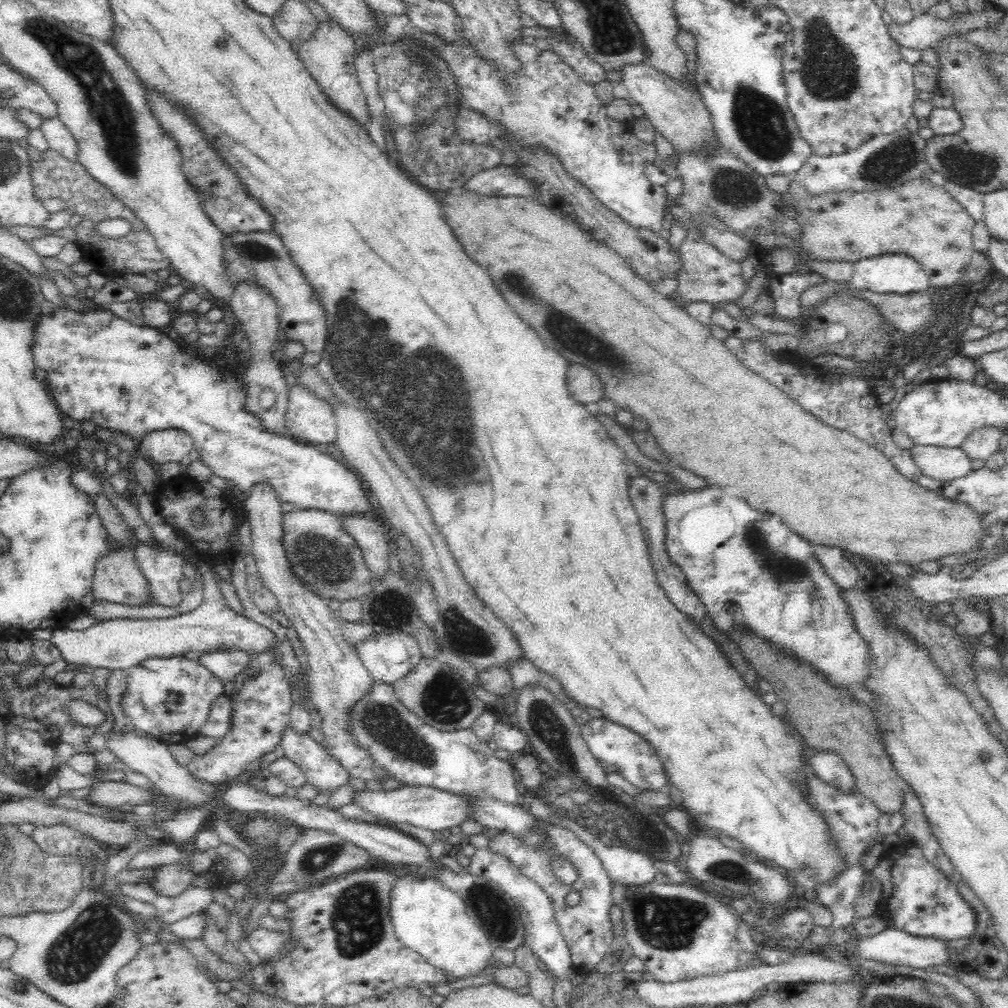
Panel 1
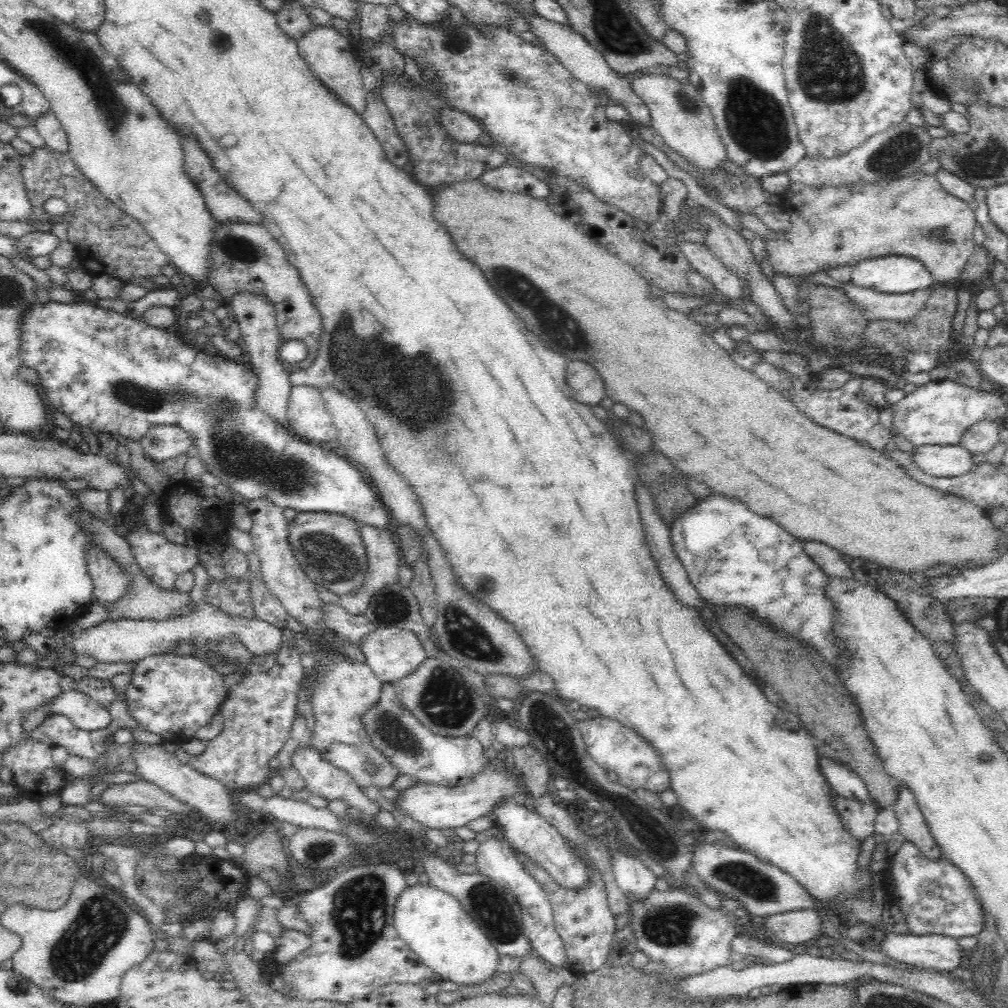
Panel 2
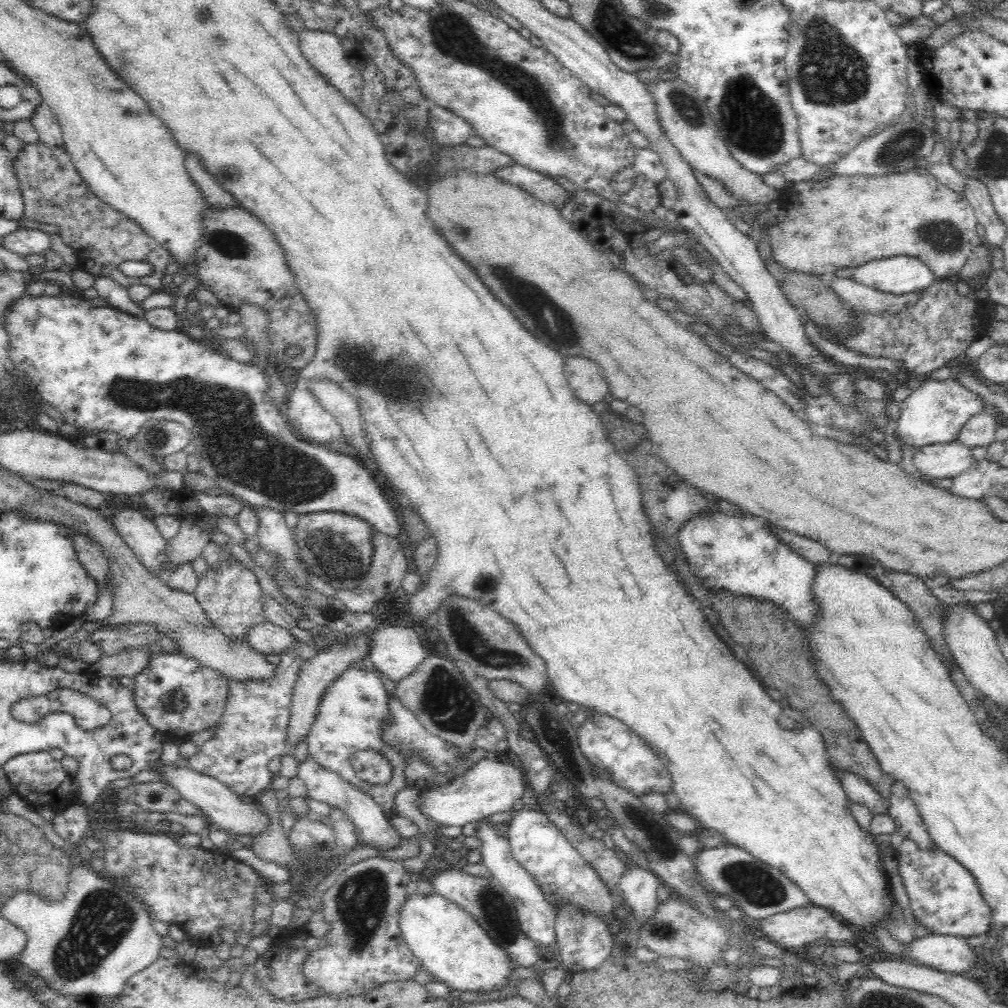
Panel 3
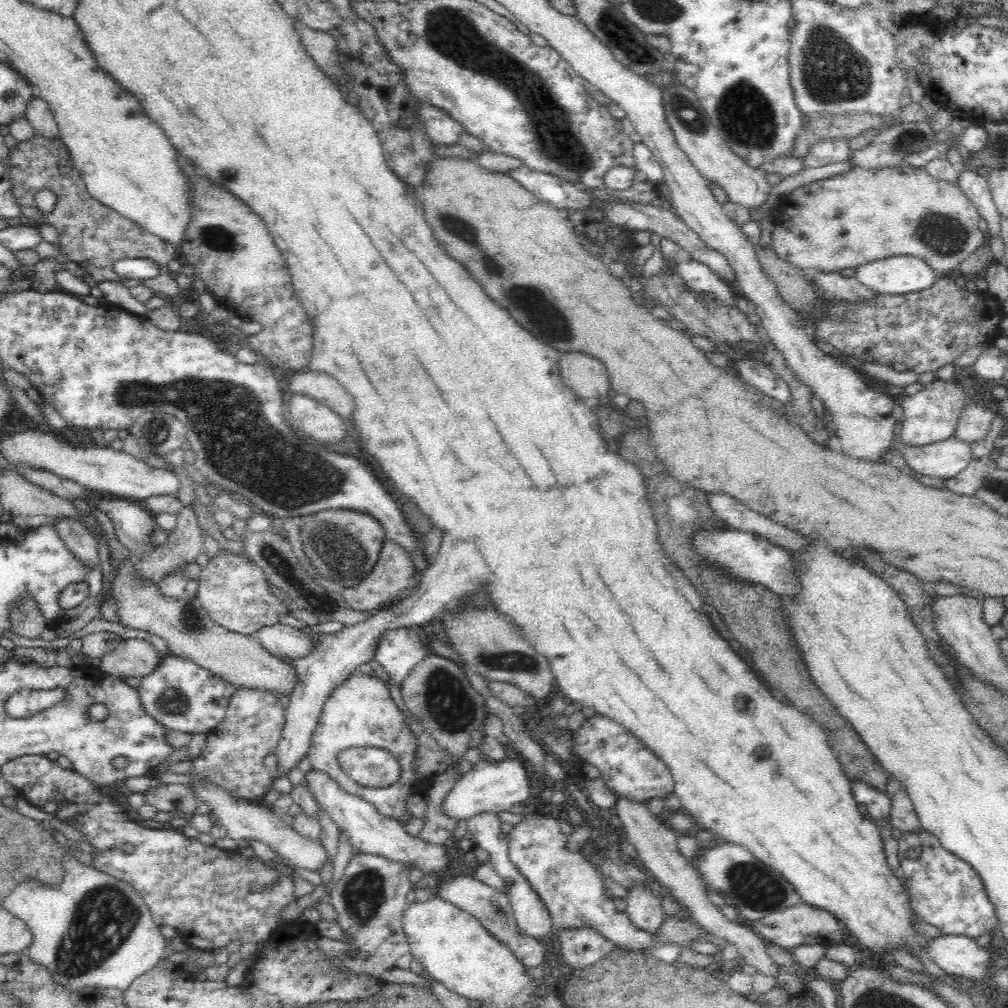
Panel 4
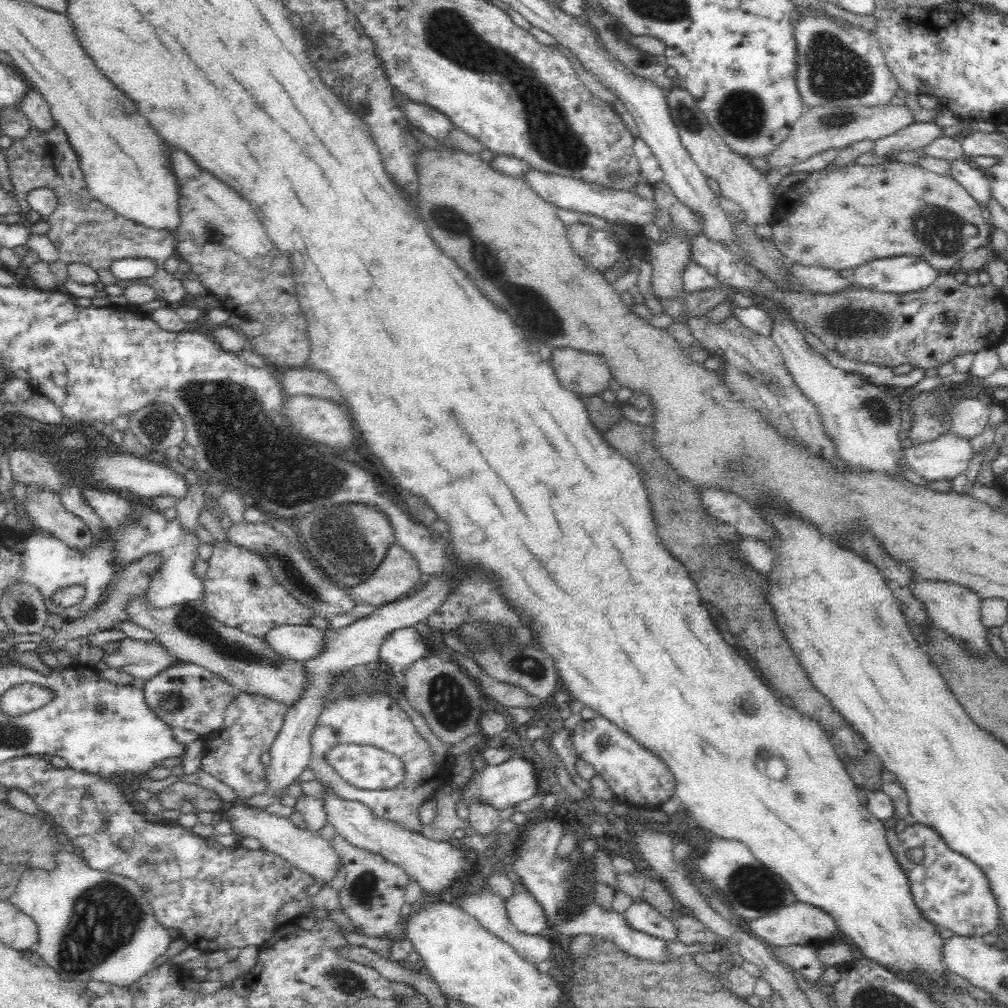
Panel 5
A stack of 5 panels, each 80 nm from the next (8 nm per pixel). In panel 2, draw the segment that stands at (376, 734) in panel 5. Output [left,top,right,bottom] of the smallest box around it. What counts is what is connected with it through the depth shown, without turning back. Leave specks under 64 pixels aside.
[310,653,398,787]

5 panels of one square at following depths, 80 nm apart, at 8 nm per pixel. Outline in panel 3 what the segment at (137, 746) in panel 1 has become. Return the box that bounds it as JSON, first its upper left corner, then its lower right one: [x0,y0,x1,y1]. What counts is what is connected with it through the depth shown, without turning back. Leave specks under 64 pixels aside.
[148,759,268,844]

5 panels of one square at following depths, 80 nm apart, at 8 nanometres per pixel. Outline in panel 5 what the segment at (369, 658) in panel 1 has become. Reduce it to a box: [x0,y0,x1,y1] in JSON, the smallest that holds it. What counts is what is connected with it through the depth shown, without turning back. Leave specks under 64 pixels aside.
[378,628,430,688]

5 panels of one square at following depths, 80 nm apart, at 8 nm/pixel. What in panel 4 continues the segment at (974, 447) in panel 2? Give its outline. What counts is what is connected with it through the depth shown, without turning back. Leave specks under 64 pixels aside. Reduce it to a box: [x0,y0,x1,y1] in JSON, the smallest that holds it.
[955,399,995,444]

